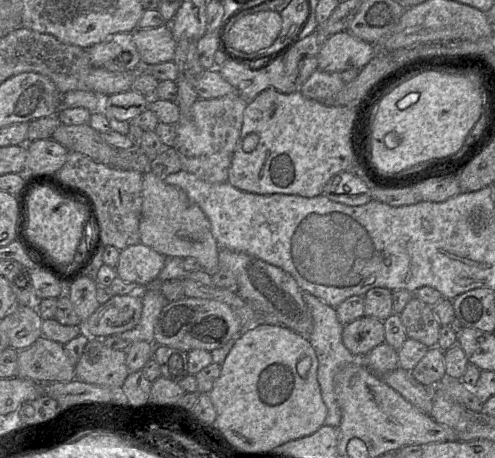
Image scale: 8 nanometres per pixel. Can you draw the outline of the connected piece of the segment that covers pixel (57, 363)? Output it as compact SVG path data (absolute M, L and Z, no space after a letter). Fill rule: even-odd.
M40 337L18 353L18 375L39 383L72 381L75 364L68 357L64 345Z

